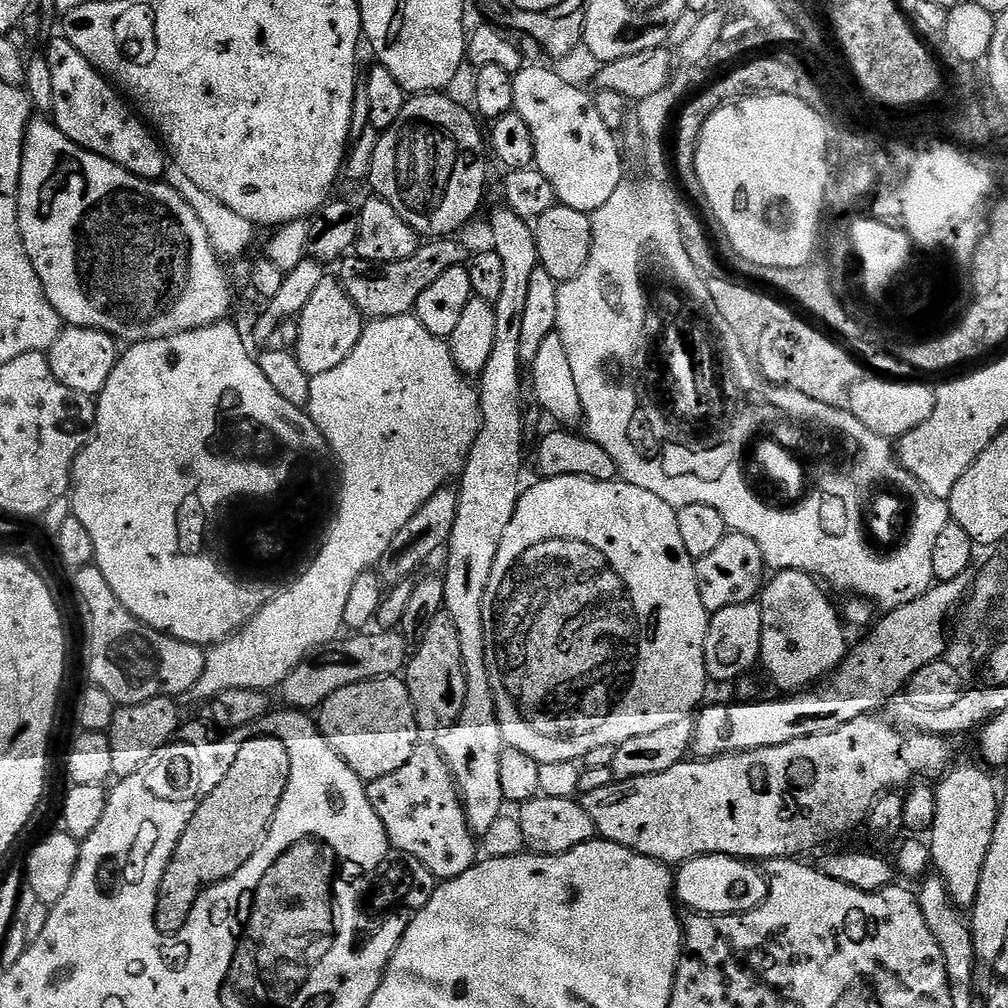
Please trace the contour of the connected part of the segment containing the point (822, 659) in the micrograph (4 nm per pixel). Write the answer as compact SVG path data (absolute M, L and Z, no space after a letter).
M798 570L777 571L773 576L776 577L765 583L758 597L762 610L759 663L762 668L764 664L773 686L780 691L777 693L802 692L819 685L839 668L850 651L850 643L844 637L841 613L819 588L817 577Z

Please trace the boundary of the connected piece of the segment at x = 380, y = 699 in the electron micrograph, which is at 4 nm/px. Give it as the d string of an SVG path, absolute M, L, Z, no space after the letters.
M400 676L342 686L342 690L330 694L320 705L318 727L338 758L365 782L386 778L386 774L394 774L394 770L406 766L418 746L416 739L422 736L412 713L410 690Z

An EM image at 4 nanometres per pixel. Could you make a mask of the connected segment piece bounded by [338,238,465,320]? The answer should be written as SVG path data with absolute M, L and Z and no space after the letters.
M432 238L421 243L419 250L402 262L393 264L368 264L352 254L339 261L338 279L346 290L350 302L368 320L381 320L409 315L415 309L422 290L430 286L446 270L461 267L465 263L464 248L456 238Z

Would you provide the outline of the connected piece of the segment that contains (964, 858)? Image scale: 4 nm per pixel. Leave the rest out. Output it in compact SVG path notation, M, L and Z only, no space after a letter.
M979 763L958 764L949 767L939 781L941 784L934 788L936 809L930 829L930 864L935 875L946 886L948 899L957 909L968 910L974 898L978 898L982 862L986 862L986 850L990 850L990 842L994 838L994 822L998 818L1000 798L998 787L992 781L993 773L987 767Z

